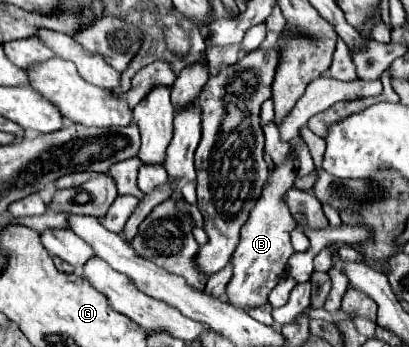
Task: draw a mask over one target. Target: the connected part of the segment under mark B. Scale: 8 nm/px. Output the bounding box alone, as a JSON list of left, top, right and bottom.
[226,149,298,309]

